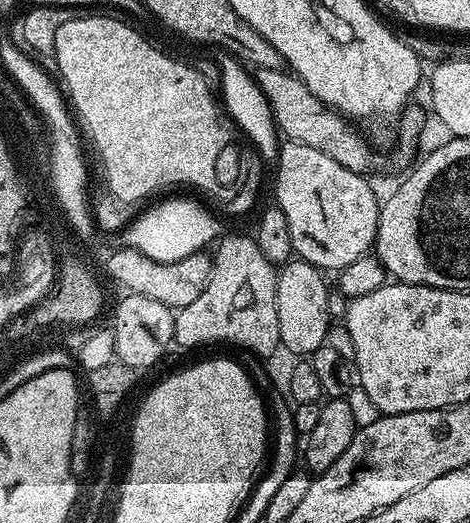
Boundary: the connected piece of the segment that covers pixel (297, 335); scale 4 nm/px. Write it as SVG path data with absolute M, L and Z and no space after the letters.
M290 260L280 267L277 275L277 315L279 316L279 336L281 346L295 356L311 356L321 346L326 345L331 319L328 314L328 296L331 286L325 283L326 275L310 262Z

